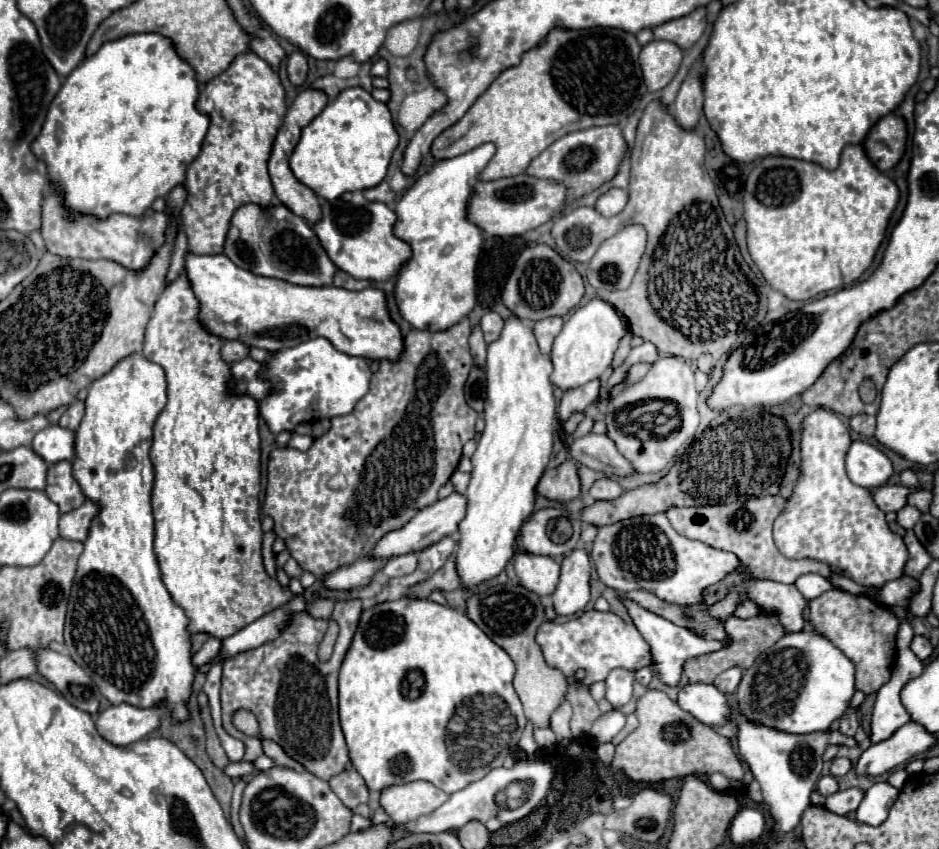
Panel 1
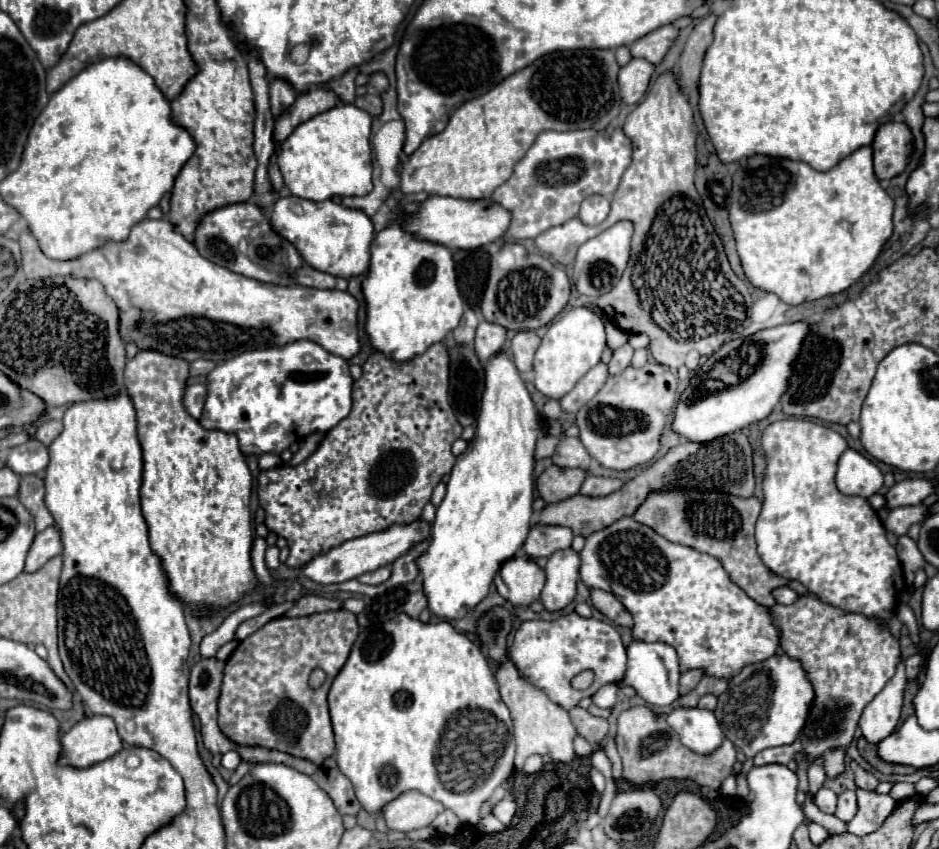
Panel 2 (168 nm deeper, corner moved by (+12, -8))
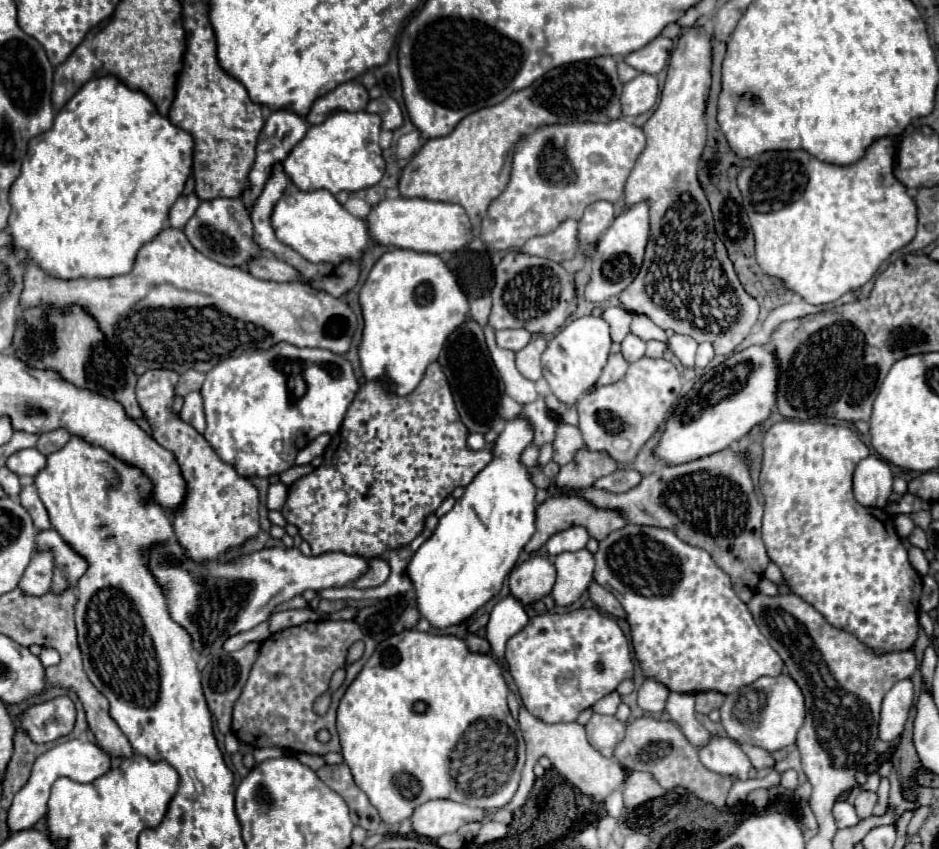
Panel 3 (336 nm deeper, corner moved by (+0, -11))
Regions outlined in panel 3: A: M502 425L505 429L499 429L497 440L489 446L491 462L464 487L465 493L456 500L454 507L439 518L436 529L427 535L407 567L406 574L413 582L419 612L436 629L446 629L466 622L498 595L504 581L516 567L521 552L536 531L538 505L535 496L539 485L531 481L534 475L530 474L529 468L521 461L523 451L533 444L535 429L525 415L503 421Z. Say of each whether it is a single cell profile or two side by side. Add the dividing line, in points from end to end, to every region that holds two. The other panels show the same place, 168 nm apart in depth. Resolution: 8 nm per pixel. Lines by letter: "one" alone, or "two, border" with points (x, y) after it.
A: one

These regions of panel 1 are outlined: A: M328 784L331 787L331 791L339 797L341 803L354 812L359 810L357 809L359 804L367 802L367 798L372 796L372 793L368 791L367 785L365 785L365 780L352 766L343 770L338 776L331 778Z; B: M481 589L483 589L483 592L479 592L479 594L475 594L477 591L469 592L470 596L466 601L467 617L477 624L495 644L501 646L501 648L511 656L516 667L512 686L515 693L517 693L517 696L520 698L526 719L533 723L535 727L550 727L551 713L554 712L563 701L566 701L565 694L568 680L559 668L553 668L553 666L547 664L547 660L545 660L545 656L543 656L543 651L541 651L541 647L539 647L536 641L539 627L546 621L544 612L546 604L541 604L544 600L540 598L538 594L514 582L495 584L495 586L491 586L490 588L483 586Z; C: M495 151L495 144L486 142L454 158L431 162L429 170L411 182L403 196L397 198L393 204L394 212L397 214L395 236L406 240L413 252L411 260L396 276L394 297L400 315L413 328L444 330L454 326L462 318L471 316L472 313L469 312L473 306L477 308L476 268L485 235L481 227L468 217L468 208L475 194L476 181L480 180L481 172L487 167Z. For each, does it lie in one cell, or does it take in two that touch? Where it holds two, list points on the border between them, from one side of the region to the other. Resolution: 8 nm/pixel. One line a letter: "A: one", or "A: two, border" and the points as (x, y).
A: one
B: one
C: one

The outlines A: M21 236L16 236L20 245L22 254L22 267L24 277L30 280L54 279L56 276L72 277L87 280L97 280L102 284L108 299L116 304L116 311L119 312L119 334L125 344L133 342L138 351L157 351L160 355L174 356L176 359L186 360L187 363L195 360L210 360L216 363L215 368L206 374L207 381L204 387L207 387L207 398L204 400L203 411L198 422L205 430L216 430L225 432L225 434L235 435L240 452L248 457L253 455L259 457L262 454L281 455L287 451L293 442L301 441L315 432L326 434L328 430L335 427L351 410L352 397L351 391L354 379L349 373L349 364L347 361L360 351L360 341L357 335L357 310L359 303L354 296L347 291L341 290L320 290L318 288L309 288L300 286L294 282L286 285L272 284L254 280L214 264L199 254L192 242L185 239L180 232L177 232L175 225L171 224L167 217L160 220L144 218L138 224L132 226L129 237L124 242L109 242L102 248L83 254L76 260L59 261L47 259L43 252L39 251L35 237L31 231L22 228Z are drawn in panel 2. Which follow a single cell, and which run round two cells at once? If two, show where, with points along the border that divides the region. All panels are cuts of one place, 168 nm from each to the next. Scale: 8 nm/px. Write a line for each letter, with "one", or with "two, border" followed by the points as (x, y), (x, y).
A: two, border (346, 361), (318, 343), (304, 338), (271, 347), (242, 351), (216, 364)

